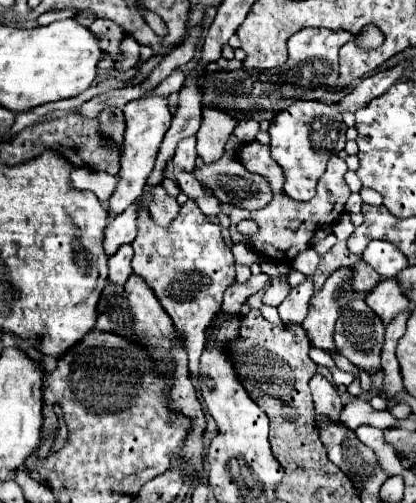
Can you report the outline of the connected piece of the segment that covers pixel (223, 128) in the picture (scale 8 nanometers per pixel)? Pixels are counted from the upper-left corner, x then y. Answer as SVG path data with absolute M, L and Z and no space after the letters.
M204 109L200 131L196 133L198 145L196 151L204 159L204 163L214 163L222 157L224 145L236 127L234 117L216 109Z

